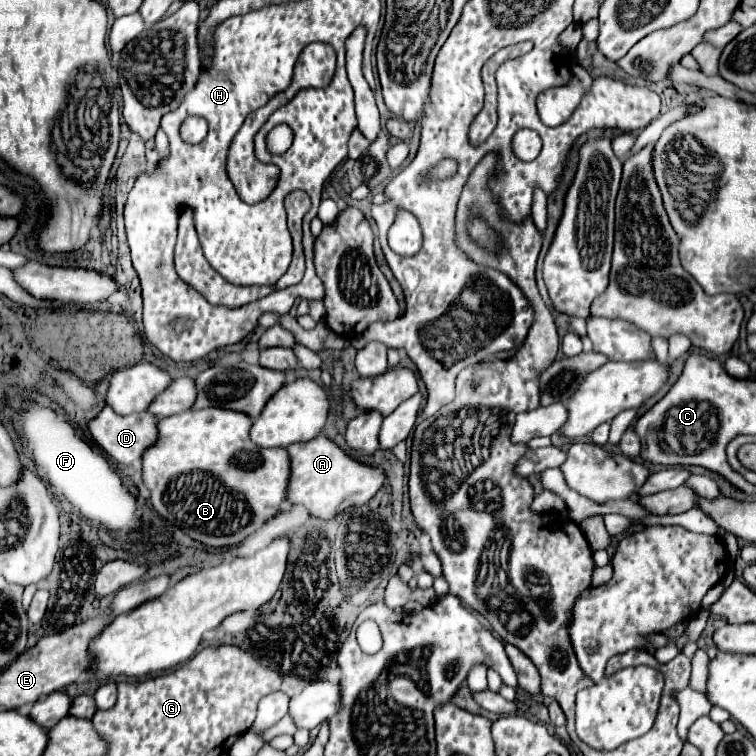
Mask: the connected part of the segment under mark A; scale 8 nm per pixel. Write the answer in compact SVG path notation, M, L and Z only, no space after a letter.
M322 435L308 443L290 445L288 455L290 481L286 501L292 505L304 505L310 515L320 519L332 519L348 507L368 503L384 483L384 471L380 467L368 467L350 459L336 443Z

